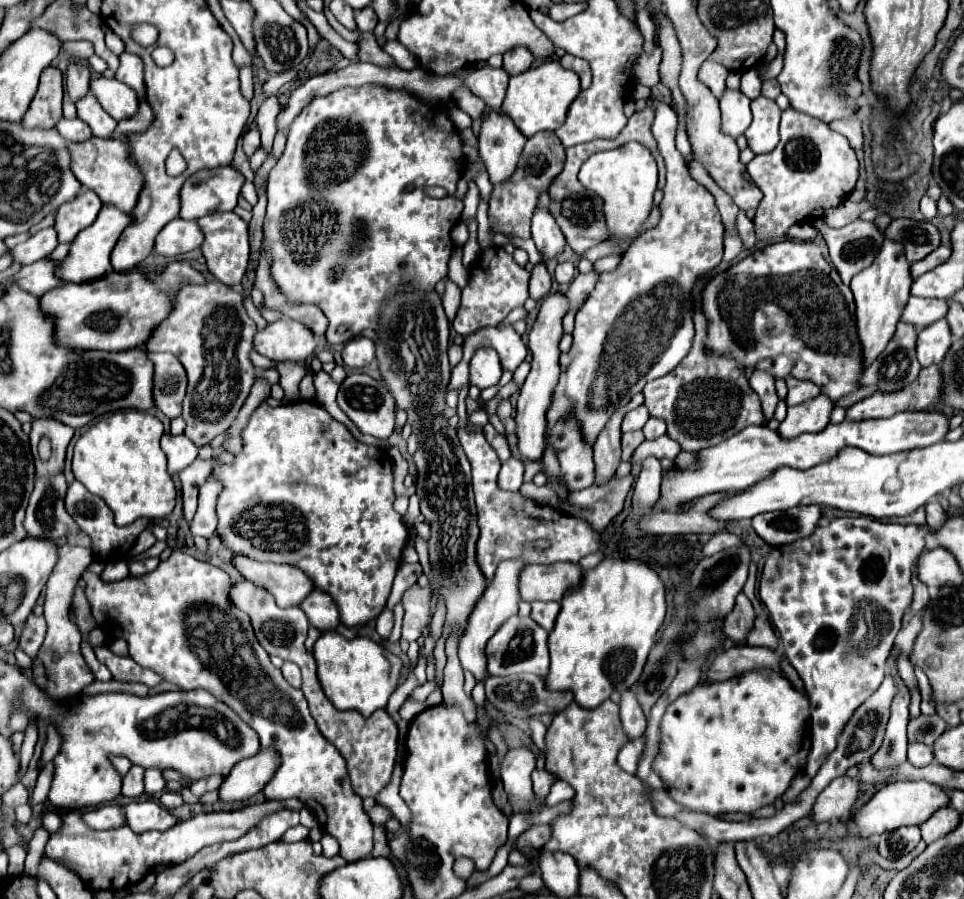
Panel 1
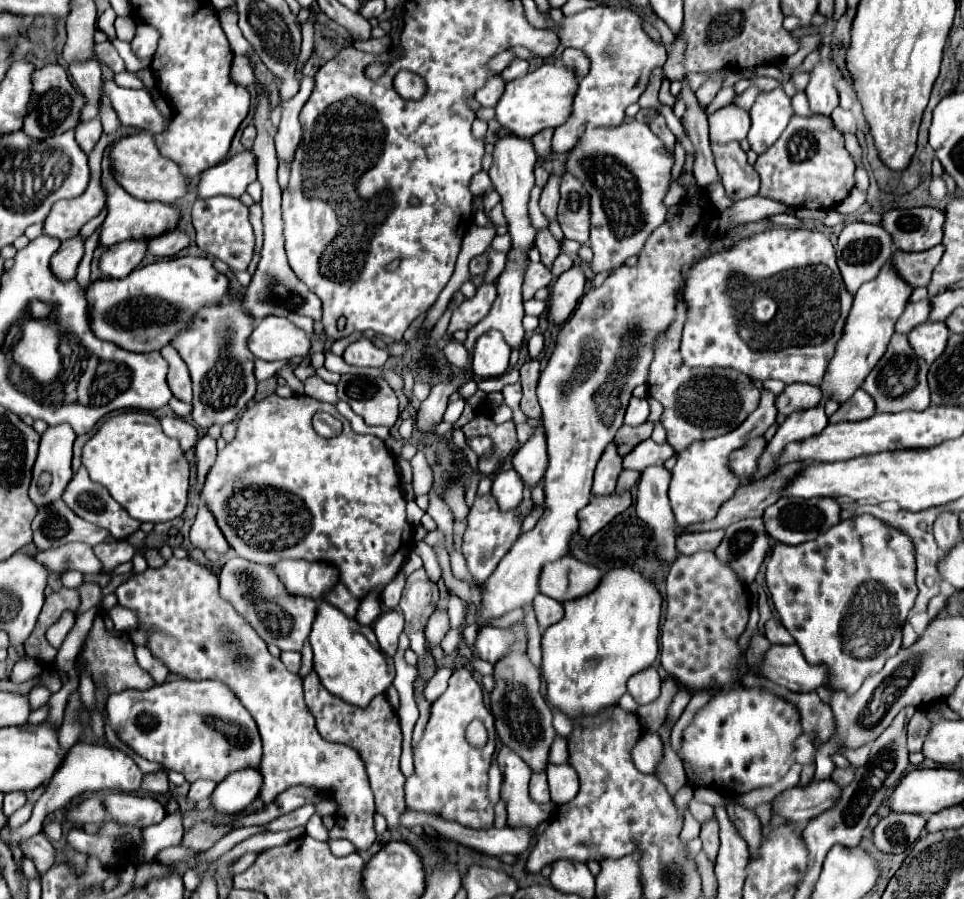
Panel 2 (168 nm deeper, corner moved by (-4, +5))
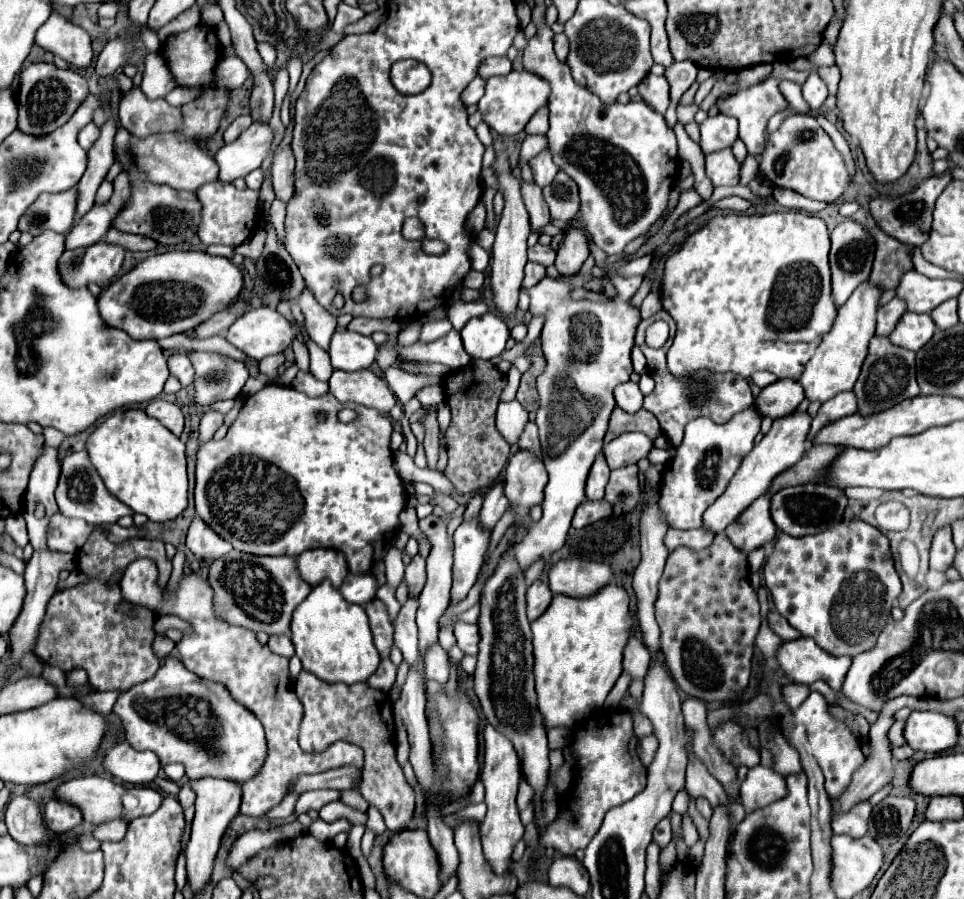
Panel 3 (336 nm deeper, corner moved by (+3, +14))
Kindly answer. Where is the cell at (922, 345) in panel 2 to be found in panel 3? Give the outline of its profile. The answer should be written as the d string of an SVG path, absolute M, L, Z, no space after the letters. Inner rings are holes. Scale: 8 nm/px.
M906 312L898 326L894 328L894 332L890 334L892 344L902 346L906 350L914 350L918 352L934 334L934 320L930 318L930 314L914 314L914 312Z

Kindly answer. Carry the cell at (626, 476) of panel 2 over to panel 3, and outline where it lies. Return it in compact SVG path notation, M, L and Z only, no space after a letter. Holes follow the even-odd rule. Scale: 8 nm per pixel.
M624 466L610 472L610 480L606 484L606 496L612 506L614 514L630 512L638 502L642 502L642 488L638 480L636 466Z

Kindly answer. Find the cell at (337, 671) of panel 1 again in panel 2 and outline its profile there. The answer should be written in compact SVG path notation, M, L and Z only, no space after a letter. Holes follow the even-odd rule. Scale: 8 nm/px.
M321 601L317 607L309 643L313 649L313 671L319 675L323 687L351 705L367 707L375 695L385 693L393 683L393 661L379 651L373 629L343 615L329 601Z

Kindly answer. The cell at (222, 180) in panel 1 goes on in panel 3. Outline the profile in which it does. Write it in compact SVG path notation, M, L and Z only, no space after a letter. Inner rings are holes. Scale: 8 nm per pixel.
M254 122L248 130L240 134L238 140L224 144L216 152L216 164L220 168L218 182L230 184L236 178L244 178L252 170L260 168L262 160L270 152L272 128L262 122Z

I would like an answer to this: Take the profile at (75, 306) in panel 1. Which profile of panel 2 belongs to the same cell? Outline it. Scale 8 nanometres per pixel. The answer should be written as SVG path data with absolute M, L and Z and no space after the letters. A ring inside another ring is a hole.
M207 257L161 259L135 269L125 279L99 279L89 285L91 329L109 343L127 351L151 353L169 345L171 339L189 327L195 313L207 305L221 303L229 295L229 279L219 273Z

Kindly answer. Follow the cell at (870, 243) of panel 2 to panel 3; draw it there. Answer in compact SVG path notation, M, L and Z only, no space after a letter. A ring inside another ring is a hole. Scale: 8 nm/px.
M846 220L832 230L830 268L832 268L832 296L836 300L836 306L842 306L856 290L856 286L868 280L874 262L874 252L876 252L876 242L870 236L870 232L864 228L864 224L856 220Z

